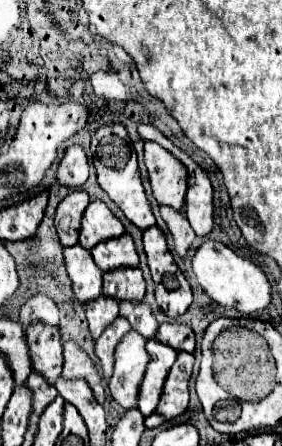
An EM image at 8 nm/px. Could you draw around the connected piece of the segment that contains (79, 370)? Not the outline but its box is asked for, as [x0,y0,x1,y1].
[63,341,105,405]

